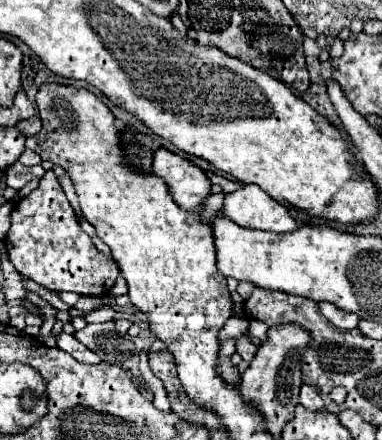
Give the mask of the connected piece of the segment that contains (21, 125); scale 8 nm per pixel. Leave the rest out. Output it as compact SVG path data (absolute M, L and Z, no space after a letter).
M30 117L30 119L24 119L24 121L18 121L16 129L20 133L24 133L24 137L30 137L30 135L36 135L40 131L40 119L38 117Z

